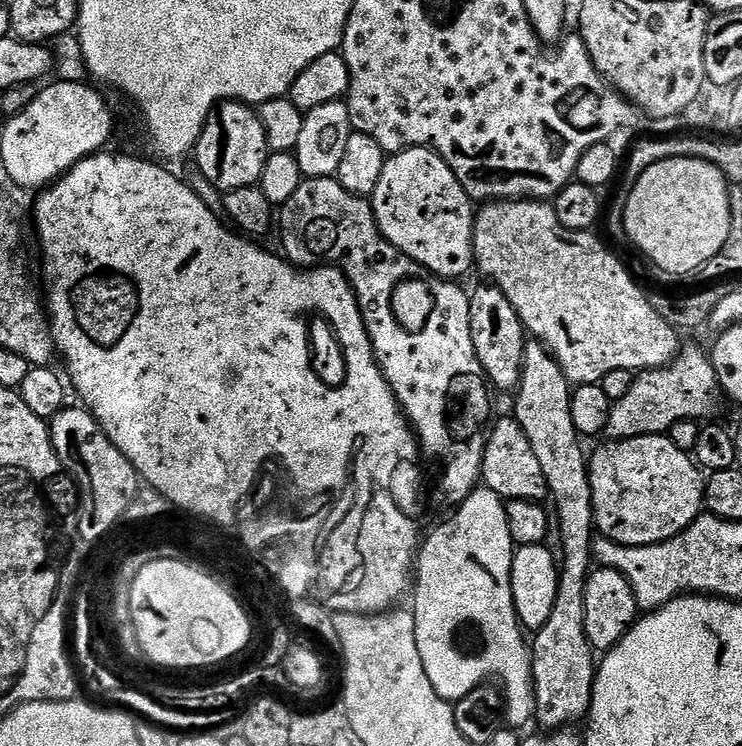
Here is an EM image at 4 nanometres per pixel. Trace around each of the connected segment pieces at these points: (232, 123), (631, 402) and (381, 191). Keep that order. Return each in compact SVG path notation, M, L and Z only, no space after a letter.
M239 100L221 101L199 138L196 154L210 165L218 165L216 182L222 192L255 187L270 155L268 134L259 113Z
M687 348L666 367L641 371L627 394L613 403L606 429L612 440L626 440L634 430L670 430L683 420L704 422L715 417L712 415L720 408L722 389L711 355L700 348Z
M406 148L389 155L370 203L381 236L411 260L417 260L432 275L456 282L461 279L459 276L474 268L474 201L454 170L433 148Z

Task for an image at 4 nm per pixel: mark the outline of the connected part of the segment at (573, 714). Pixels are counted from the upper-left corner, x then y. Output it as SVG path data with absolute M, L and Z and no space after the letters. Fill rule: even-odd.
M532 342L524 349L524 376L520 380L520 387L515 393L517 420L530 440L530 446L541 462L542 474L548 480L548 490L551 499L556 499L556 516L560 519L560 544L564 547L562 563L559 565L560 585L558 598L554 602L554 614L550 614L550 622L542 626L535 633L536 642L531 645L533 660L533 688L536 695L535 719L540 722L544 730L564 730L587 717L592 705L594 682L596 681L597 657L594 655L592 643L588 640L586 630L586 588L588 577L594 568L592 545L594 543L594 529L596 515L592 501L592 487L588 473L589 457L584 456L582 437L574 426L572 417L573 385L560 369L560 363L552 357L552 353L540 342Z

